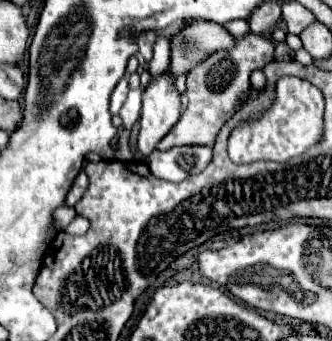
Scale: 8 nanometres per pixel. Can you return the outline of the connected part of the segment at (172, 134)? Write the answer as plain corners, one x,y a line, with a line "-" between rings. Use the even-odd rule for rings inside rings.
247,34
245,38
237,40
233,50
221,50
211,54
203,64
195,66
187,74
187,98
189,106
179,118
179,122
169,130
169,134
159,142
159,150
167,150
173,146
185,144
213,144
215,136
219,134
221,126
235,114
241,100
249,90
249,74
255,68
263,68
267,62
274,59
274,45
255,34

